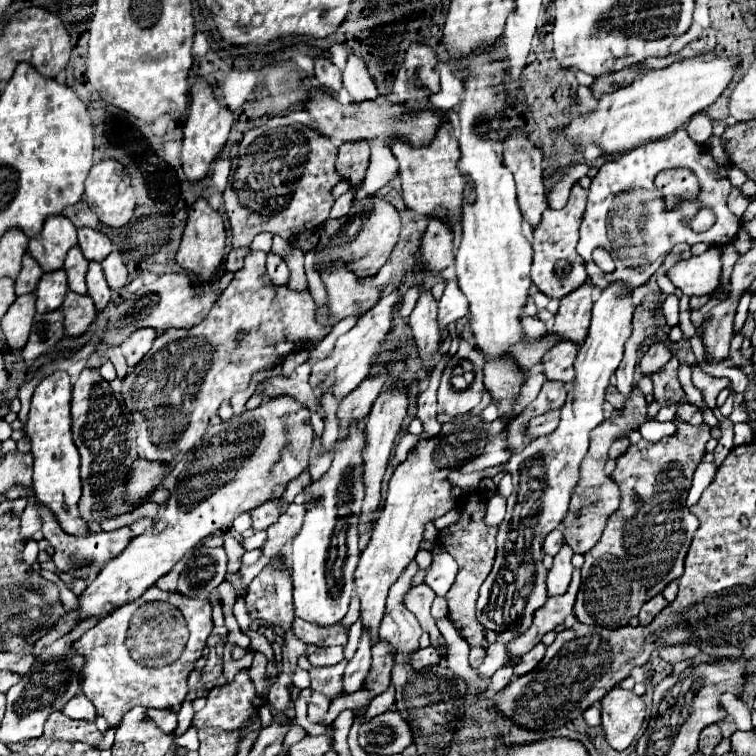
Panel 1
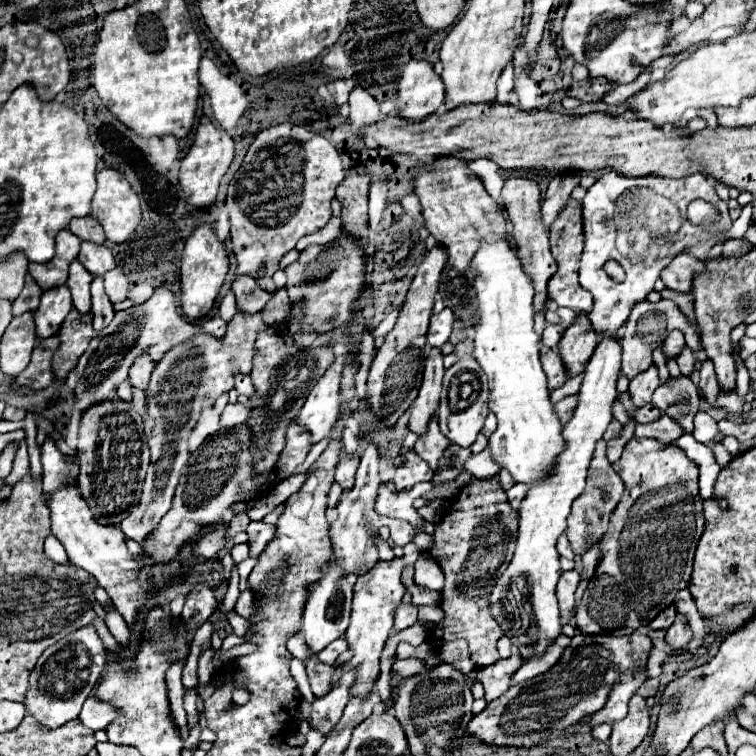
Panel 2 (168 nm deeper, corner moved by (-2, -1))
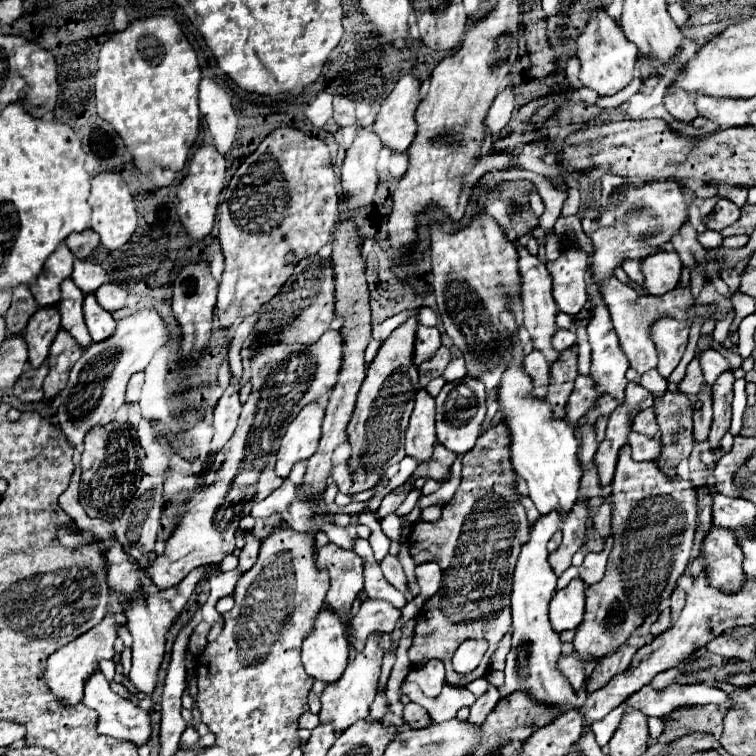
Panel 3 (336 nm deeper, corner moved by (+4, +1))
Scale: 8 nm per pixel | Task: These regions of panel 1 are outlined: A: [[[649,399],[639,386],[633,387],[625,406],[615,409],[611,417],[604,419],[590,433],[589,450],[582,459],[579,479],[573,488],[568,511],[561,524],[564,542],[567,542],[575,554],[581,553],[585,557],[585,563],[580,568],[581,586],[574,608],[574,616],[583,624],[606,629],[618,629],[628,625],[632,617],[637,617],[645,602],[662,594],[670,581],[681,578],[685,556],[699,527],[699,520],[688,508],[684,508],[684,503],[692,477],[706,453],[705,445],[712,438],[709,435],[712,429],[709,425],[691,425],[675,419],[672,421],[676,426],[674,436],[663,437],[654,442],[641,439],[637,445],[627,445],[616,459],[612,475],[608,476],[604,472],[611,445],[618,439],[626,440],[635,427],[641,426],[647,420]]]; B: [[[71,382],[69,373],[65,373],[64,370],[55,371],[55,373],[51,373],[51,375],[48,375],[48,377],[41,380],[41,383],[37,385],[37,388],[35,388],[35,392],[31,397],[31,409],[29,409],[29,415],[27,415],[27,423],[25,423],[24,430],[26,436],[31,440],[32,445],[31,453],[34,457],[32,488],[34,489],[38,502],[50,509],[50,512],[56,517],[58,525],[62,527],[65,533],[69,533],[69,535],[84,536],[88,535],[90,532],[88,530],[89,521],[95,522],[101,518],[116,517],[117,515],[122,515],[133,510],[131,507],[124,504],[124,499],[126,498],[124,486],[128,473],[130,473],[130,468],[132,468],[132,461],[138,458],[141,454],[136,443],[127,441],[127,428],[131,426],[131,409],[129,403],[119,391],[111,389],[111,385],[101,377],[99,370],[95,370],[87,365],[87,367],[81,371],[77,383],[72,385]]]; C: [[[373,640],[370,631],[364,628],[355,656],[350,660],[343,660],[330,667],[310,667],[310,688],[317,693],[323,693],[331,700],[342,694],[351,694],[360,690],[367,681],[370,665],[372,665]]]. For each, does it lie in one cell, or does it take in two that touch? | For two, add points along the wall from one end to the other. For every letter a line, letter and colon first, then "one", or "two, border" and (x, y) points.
A: two, border (610, 476), (618, 488), (619, 504), (607, 518), (598, 539), (583, 553)
B: two, border (72, 385), (69, 406), (71, 436), (79, 455), (81, 481), (77, 510), (87, 523)
C: two, border (347, 662), (341, 678), (342, 693)

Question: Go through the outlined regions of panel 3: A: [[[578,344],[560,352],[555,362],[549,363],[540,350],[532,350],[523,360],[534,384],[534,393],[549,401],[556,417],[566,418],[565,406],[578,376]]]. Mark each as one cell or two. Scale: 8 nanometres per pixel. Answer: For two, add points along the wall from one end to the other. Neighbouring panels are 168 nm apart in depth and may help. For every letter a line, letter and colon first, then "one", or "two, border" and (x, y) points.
A: two, border (550, 363), (550, 378), (544, 397)

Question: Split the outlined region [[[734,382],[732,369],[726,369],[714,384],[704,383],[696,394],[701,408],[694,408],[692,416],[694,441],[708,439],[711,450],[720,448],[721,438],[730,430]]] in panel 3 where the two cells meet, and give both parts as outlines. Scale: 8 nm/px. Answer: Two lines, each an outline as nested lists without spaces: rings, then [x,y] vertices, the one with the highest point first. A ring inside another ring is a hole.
[[[726,369],[712,384],[712,424],[708,440],[711,450],[720,448],[721,438],[730,430],[732,419],[732,401],[734,398],[732,369]]]
[[[704,383],[701,385],[697,399],[701,402],[701,408],[694,408],[693,412],[693,436],[694,441],[708,439],[712,424],[712,385]]]

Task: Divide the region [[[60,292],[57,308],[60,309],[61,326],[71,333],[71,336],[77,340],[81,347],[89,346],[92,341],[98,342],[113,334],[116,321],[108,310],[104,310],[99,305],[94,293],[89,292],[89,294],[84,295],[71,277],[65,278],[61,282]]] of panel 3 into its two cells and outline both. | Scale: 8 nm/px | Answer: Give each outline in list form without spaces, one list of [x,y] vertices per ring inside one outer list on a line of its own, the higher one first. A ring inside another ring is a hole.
[[[69,277],[61,282],[60,292],[61,295],[57,308],[60,309],[62,328],[70,332],[71,336],[77,340],[81,347],[91,345],[92,338],[89,335],[84,319],[83,291]]]
[[[94,293],[84,295],[83,312],[92,341],[98,342],[113,334],[116,321],[108,310],[99,305]]]

